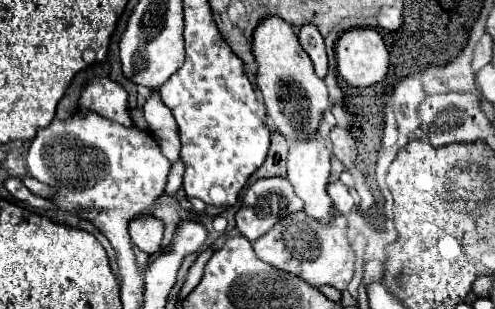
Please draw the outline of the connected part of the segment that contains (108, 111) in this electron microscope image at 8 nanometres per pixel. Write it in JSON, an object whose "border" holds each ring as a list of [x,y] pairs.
{"border":[[[92,79],[80,95],[80,111],[96,111],[98,115],[118,121],[126,127],[132,125],[128,111],[126,91],[112,79]]]}

